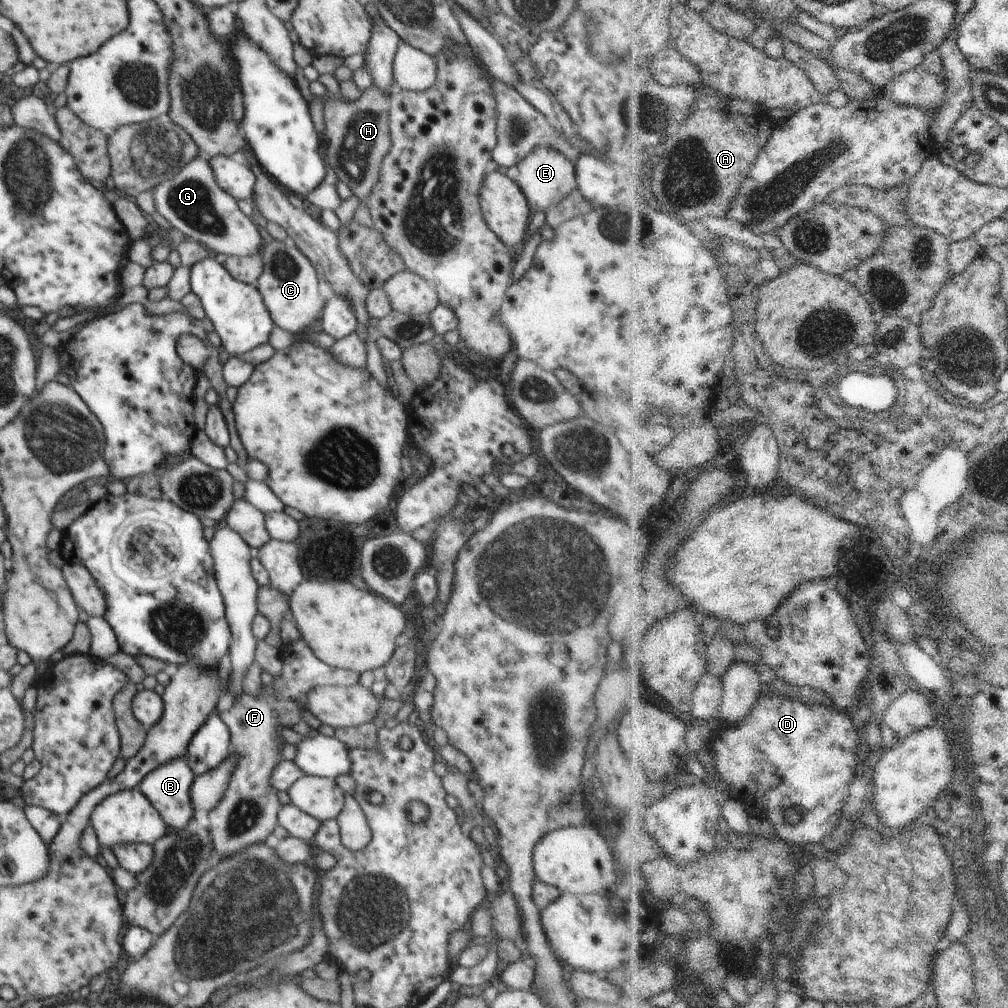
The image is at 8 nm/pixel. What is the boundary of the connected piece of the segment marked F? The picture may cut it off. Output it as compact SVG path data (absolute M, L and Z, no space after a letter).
M300 638L297 641L282 644L280 646L279 656L282 660L282 670L280 676L273 678L269 685L261 686L260 694L256 696L248 693L240 693L229 706L228 709L219 711L220 720L228 727L231 740L231 752L238 757L235 762L235 769L232 771L228 786L222 800L208 813L210 822L209 831L216 854L214 863L222 860L224 857L235 855L243 848L250 847L251 844L272 842L272 832L278 826L277 814L281 809L278 791L270 782L273 770L282 761L280 751L286 743L281 731L285 728L291 728L298 724L302 718L302 711L307 711L307 699L309 692L319 686L324 685L358 685L360 674L356 671L348 671L324 664L312 652L305 640Z

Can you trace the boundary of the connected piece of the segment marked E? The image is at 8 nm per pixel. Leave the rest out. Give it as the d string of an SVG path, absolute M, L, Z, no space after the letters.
M537 146L516 165L519 168L516 184L527 198L532 213L559 203L572 189L577 188L575 165L554 147Z

